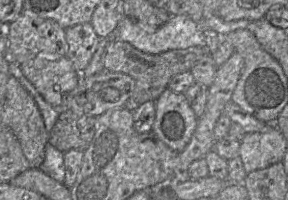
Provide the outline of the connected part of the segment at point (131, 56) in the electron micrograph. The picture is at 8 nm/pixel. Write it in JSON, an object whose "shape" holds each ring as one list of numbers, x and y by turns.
{"shape":[[113,40,103,53,104,70,122,72,132,79,132,91,122,102,123,110,134,110,145,102,153,102,165,89,166,82,176,72,188,72,191,65,200,57,202,50,177,48,161,53,144,53,134,49,129,44]]}

